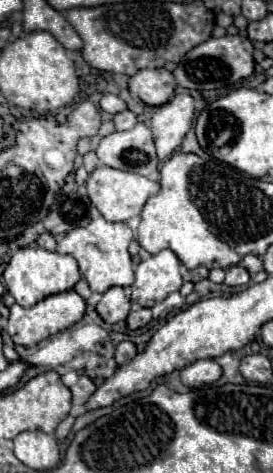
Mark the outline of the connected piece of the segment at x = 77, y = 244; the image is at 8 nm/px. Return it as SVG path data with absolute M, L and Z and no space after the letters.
M99 216L99 218L91 220L89 226L77 228L77 230L71 230L69 234L65 234L61 238L61 242L57 244L57 252L71 254L77 260L83 278L89 282L91 292L103 294L105 290L109 290L113 286L131 286L133 284L133 264L131 264L131 256L127 252L131 240L133 240L133 232L127 224L107 222L103 216Z

